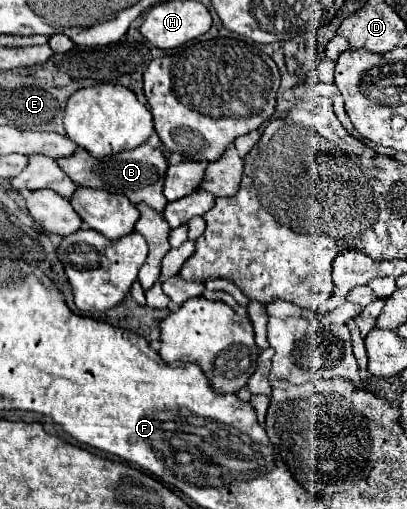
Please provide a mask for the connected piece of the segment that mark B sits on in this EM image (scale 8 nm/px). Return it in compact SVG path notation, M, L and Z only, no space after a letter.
M141 144L133 150L125 150L107 158L93 158L89 152L83 148L75 150L75 154L65 156L65 158L55 158L61 170L77 184L77 186L87 186L87 188L99 188L115 194L127 196L133 204L147 202L155 210L163 210L167 204L163 196L163 182L165 182L165 170L167 170L167 160L161 154L159 148L151 148L147 144Z

